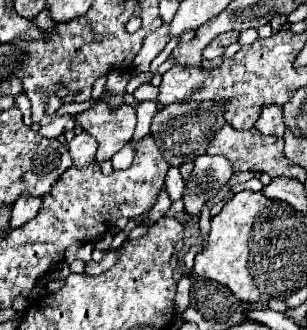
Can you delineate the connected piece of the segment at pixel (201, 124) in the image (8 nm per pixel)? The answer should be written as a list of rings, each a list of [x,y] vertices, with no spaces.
[[[175,102],[171,106],[165,106],[159,110],[151,124],[151,136],[155,138],[155,144],[163,152],[169,166],[179,166],[181,162],[193,162],[197,156],[207,154],[207,146],[215,138],[215,134],[225,124],[225,110],[229,102]]]

